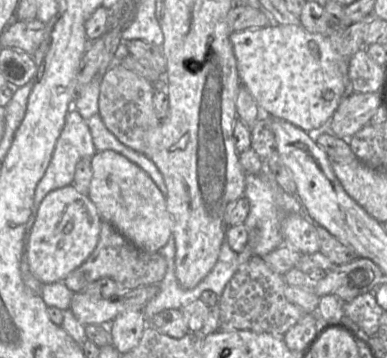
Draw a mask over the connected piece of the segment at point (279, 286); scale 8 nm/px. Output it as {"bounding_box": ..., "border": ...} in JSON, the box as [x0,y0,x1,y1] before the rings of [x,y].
{"bounding_box":[219,255,304,335],"border":[[[253,255],[239,266],[219,299],[219,330],[250,330],[284,335],[304,315],[303,310],[287,300],[283,275],[274,272],[265,261]]]}

